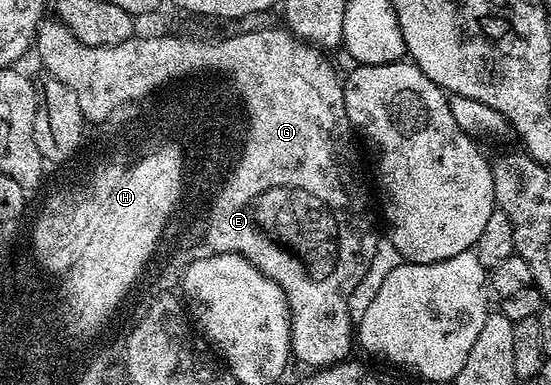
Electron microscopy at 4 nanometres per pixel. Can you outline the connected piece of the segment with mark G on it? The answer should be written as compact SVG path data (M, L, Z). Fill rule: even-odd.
M58 17L44 18L39 24L37 34L33 39L33 47L39 50L39 59L47 66L46 70L50 74L56 75L62 83L68 83L72 91L81 96L82 106L86 114L91 119L104 116L112 104L122 100L132 99L132 96L143 95L144 91L152 88L153 85L163 83L163 80L182 72L192 72L195 74L195 67L207 67L207 63L215 63L215 67L223 67L223 71L231 71L235 75L235 83L239 83L239 91L247 95L247 107L251 107L251 143L247 143L247 155L243 155L243 163L239 163L239 171L235 171L233 177L228 181L257 181L263 183L261 189L267 191L273 189L271 193L271 215L273 215L273 247L271 247L271 263L265 263L265 277L269 277L284 293L287 298L287 308L291 311L291 353L292 356L307 366L307 369L318 369L329 367L333 363L342 363L348 358L353 347L353 316L347 310L347 296L365 277L365 269L369 261L375 255L377 238L375 239L375 223L371 220L371 203L367 200L367 187L363 184L363 171L359 168L359 155L355 152L355 143L351 140L353 128L351 118L345 109L345 97L343 96L343 79L335 72L335 67L326 59L324 52L318 46L300 39L291 31L279 27L267 27L264 31L243 31L240 35L231 35L228 39L186 39L183 35L143 35L132 37L104 47L91 47L89 44L82 43L79 38L60 20Z

